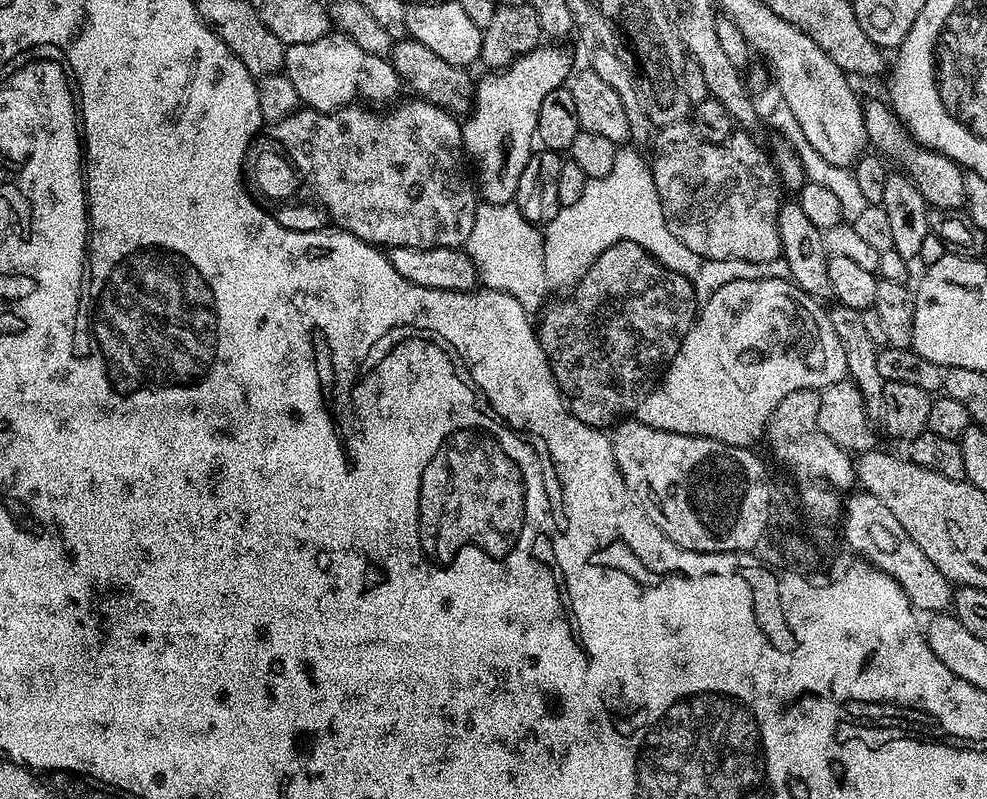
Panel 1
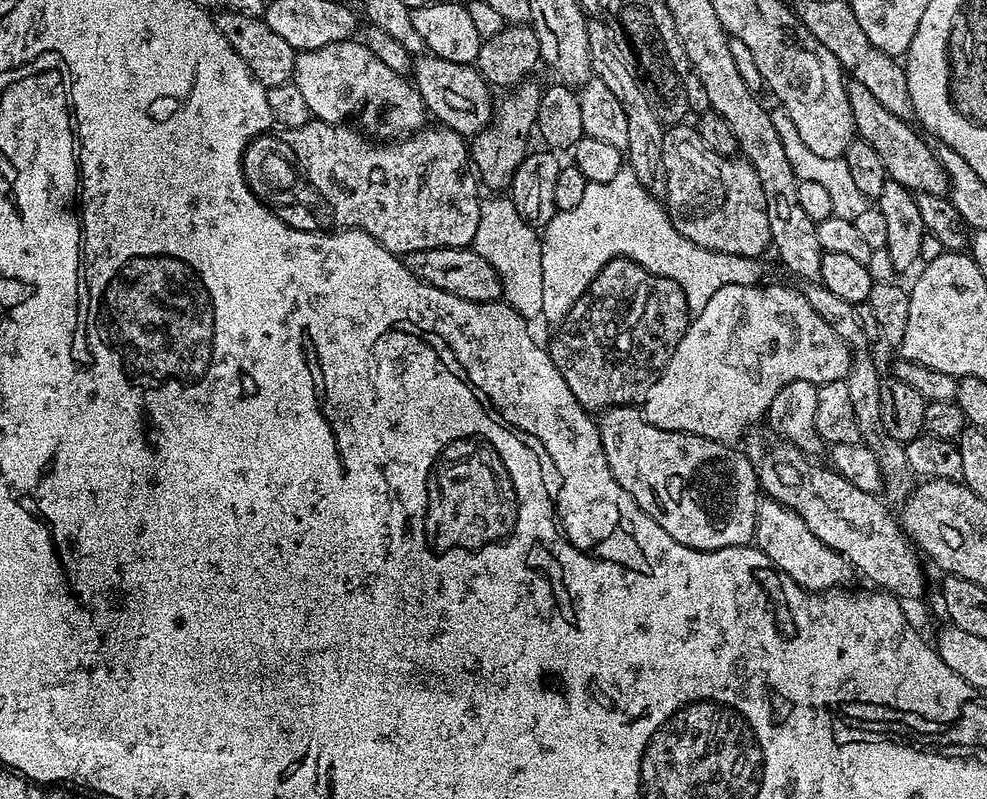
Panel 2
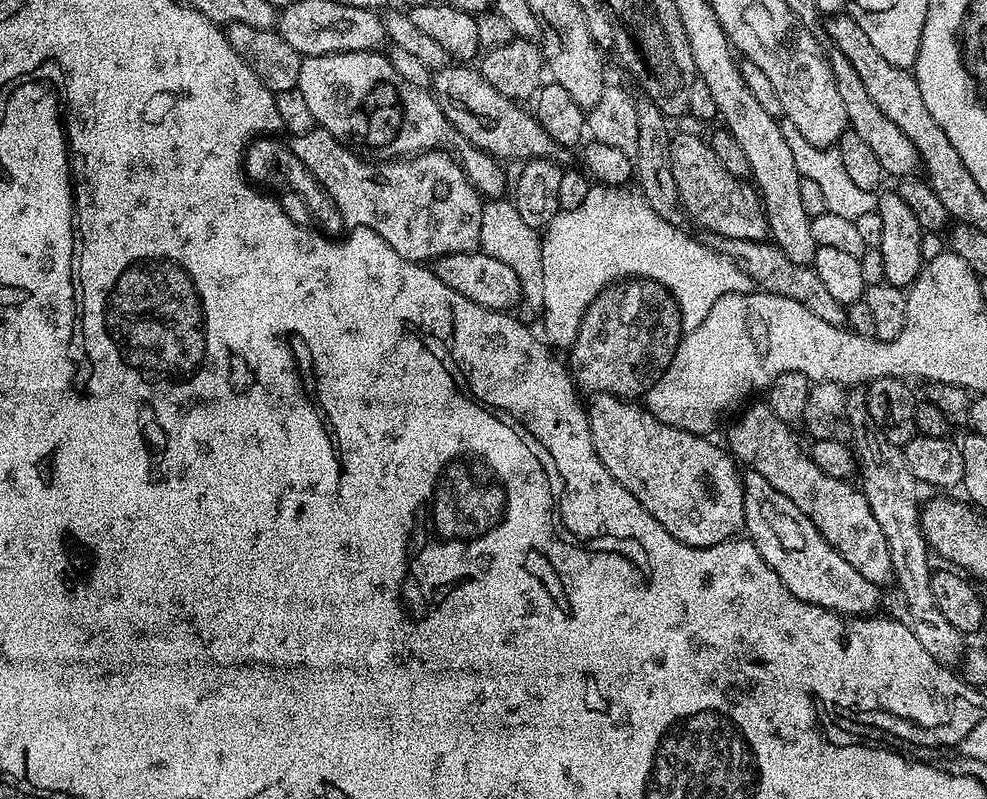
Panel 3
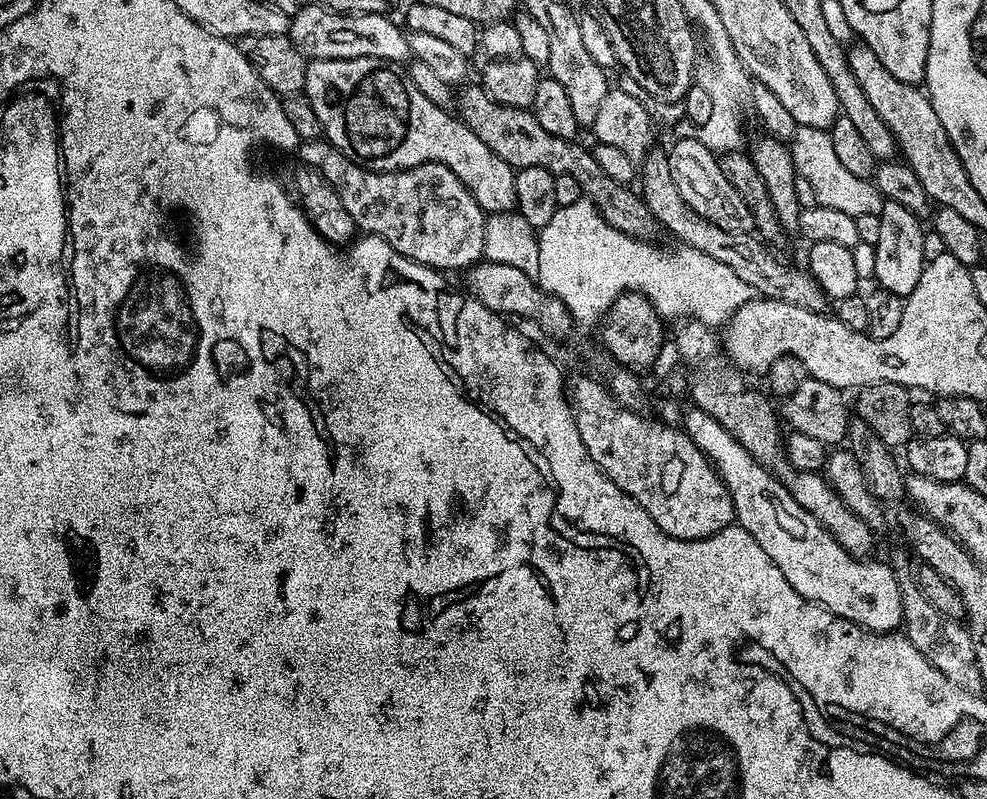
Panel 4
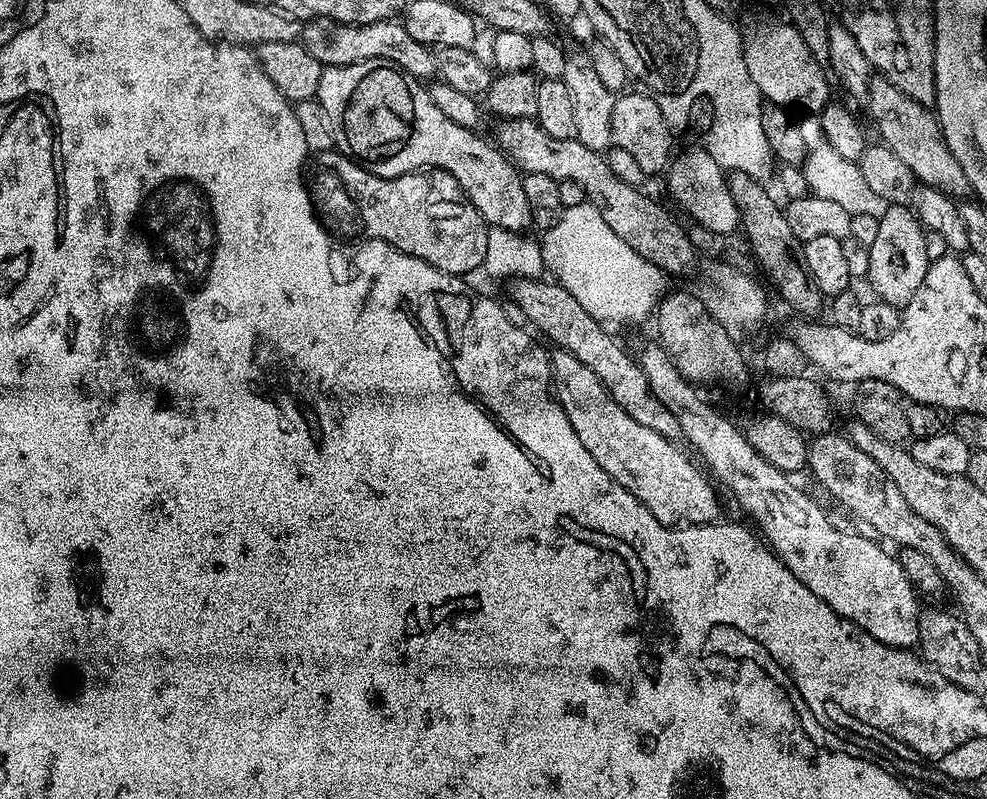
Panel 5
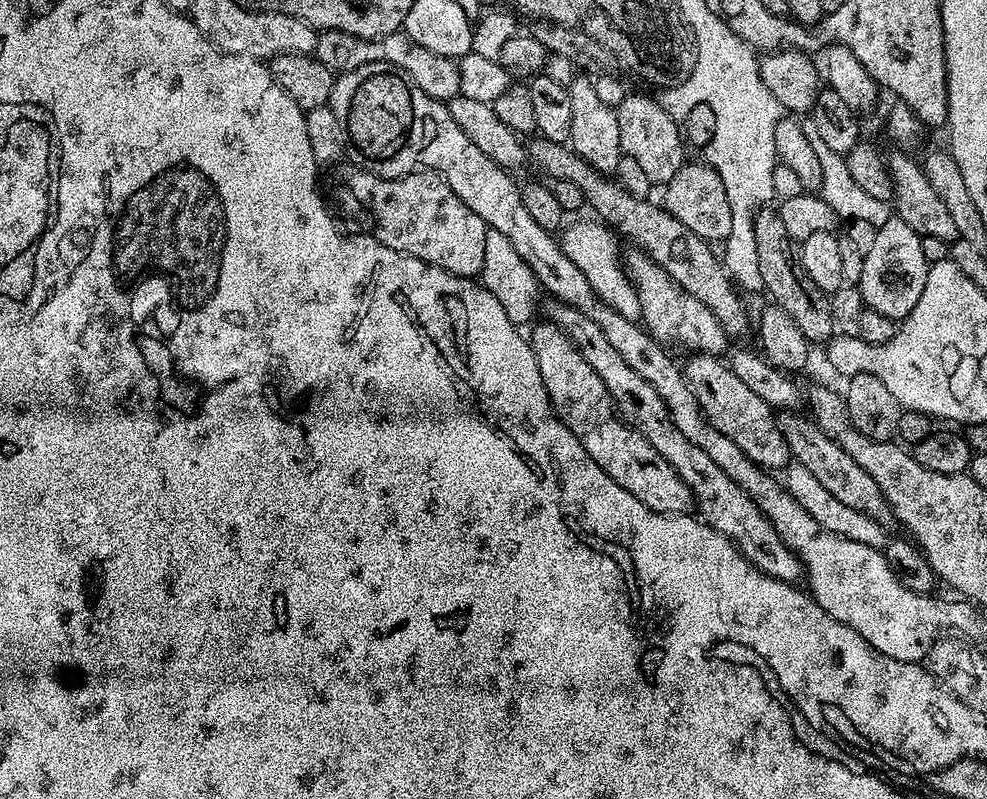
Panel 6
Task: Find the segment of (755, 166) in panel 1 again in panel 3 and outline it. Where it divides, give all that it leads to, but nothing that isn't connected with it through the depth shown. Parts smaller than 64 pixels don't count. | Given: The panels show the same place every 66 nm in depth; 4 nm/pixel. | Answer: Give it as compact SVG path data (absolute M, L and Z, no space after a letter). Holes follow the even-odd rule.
M684 132L681 136L673 135L668 145L668 157L674 174L674 182L678 186L680 203L683 211L692 215L696 224L705 228L705 233L726 238L746 238L747 240L762 240L768 236L768 219L764 217L764 205L760 193L751 183L745 182L741 177L731 174L721 166L718 158L714 158L711 147L704 144L696 136Z

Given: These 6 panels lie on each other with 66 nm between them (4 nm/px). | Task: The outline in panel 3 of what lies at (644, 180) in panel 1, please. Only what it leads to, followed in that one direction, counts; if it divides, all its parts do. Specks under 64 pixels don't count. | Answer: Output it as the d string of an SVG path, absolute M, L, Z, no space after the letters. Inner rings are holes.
M624 186L589 187L586 199L582 201L582 206L578 206L578 210L557 212L547 228L543 229L540 242L542 246L542 298L544 299L542 336L553 349L571 348L590 302L594 302L594 298L603 288L616 283L617 280L639 278L661 284L676 299L676 305L680 308L681 325L688 330L702 326L702 321L705 320L706 314L710 314L710 308L718 302L718 298L735 292L753 291L752 279L742 274L742 270L738 270L738 266L734 266L730 258L708 247L703 239L695 240L690 233L683 232L683 227L671 224L669 220L663 220L658 214L654 214L654 210L650 210L650 206L644 201L639 191L627 192L628 190Z

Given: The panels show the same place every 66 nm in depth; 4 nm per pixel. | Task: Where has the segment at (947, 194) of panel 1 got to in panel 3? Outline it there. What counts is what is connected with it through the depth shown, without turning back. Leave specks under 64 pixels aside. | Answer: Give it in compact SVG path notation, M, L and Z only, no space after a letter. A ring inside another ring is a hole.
M833 47L827 53L828 61L834 74L834 86L838 86L838 95L842 98L842 106L846 106L846 118L848 127L854 134L859 134L861 138L868 143L872 152L878 157L878 162L882 170L889 177L899 178L902 176L911 176L921 171L922 165L918 150L914 150L914 142L878 110L878 105L870 94L866 94L866 85L862 83L862 78L858 78L858 73L854 70L853 64L846 59L846 54L842 50Z

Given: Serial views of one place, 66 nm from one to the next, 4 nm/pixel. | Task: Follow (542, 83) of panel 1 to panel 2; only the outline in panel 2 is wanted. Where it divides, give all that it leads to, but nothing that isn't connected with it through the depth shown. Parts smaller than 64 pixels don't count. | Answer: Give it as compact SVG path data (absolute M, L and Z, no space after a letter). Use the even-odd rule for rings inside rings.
M525 82L516 85L507 93L504 101L497 103L491 124L470 140L470 160L478 173L478 180L485 189L504 190L511 185L518 166L529 151L528 135L533 135L538 114L541 85Z

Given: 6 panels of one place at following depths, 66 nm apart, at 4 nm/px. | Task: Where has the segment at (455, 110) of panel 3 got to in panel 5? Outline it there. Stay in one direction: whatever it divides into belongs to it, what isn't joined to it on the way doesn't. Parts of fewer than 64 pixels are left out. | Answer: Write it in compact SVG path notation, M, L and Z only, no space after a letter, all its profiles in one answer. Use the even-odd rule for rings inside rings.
M500 120L497 125L495 143L521 173L546 174L546 178L582 186L585 201L593 204L598 214L602 214L606 226L610 226L610 230L614 230L614 234L618 234L630 250L642 254L646 262L658 266L669 277L688 276L695 270L698 253L690 242L685 225L678 224L644 190L630 186L630 182L622 182L622 178L610 170L607 159L601 153L582 146L577 139L553 138L535 120Z

